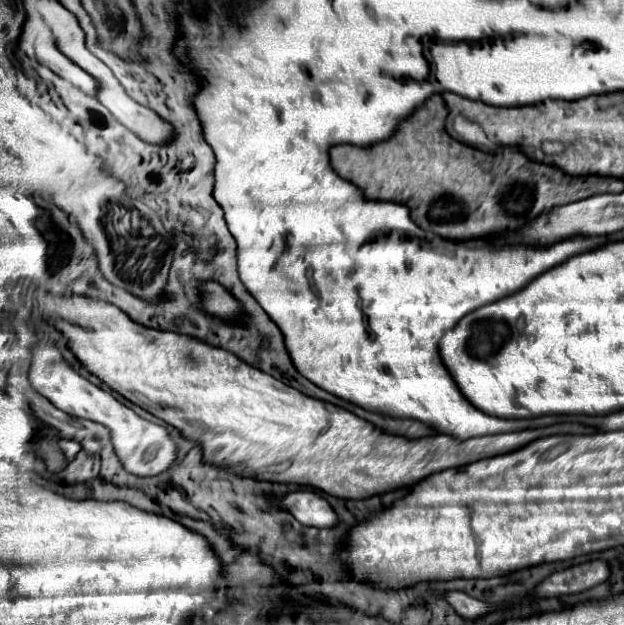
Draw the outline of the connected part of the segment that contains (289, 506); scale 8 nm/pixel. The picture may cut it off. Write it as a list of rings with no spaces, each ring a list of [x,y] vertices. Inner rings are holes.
[[[291,492],[283,498],[283,508],[307,526],[333,528],[339,524],[337,512],[317,492]]]

